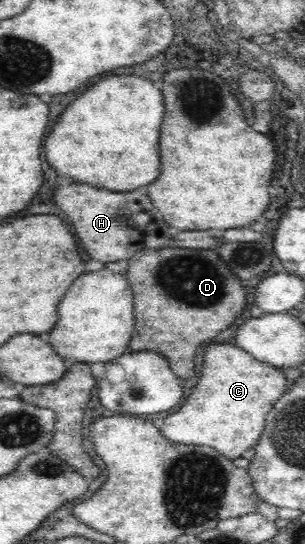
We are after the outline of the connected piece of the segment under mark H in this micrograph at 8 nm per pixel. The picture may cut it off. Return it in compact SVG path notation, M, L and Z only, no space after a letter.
M71 184L55 190L57 206L71 218L75 236L93 260L115 262L126 260L143 248L171 246L171 238L180 230L173 230L153 206L149 196L141 192L109 192L87 184Z

